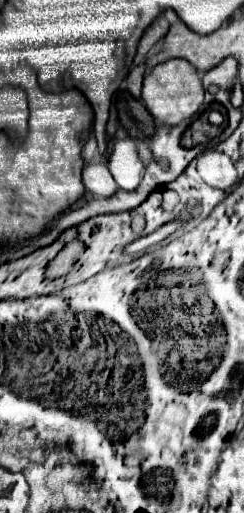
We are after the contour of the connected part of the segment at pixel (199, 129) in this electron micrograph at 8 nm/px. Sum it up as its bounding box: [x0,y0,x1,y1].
[181,110,223,148]

